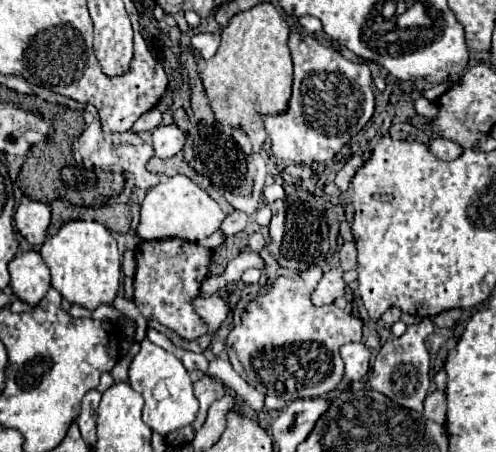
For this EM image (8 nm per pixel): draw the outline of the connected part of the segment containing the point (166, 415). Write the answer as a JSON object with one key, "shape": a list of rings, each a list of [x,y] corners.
{"shape":[[[150,339],[140,341],[140,351],[134,355],[128,369],[128,381],[132,389],[138,391],[146,401],[144,411],[142,411],[144,423],[152,431],[158,431],[160,435],[166,435],[170,431],[176,431],[192,423],[192,419],[198,413],[198,401],[192,393],[192,381],[188,377],[188,371],[176,359],[174,353],[164,351],[162,347],[154,345]]]}

